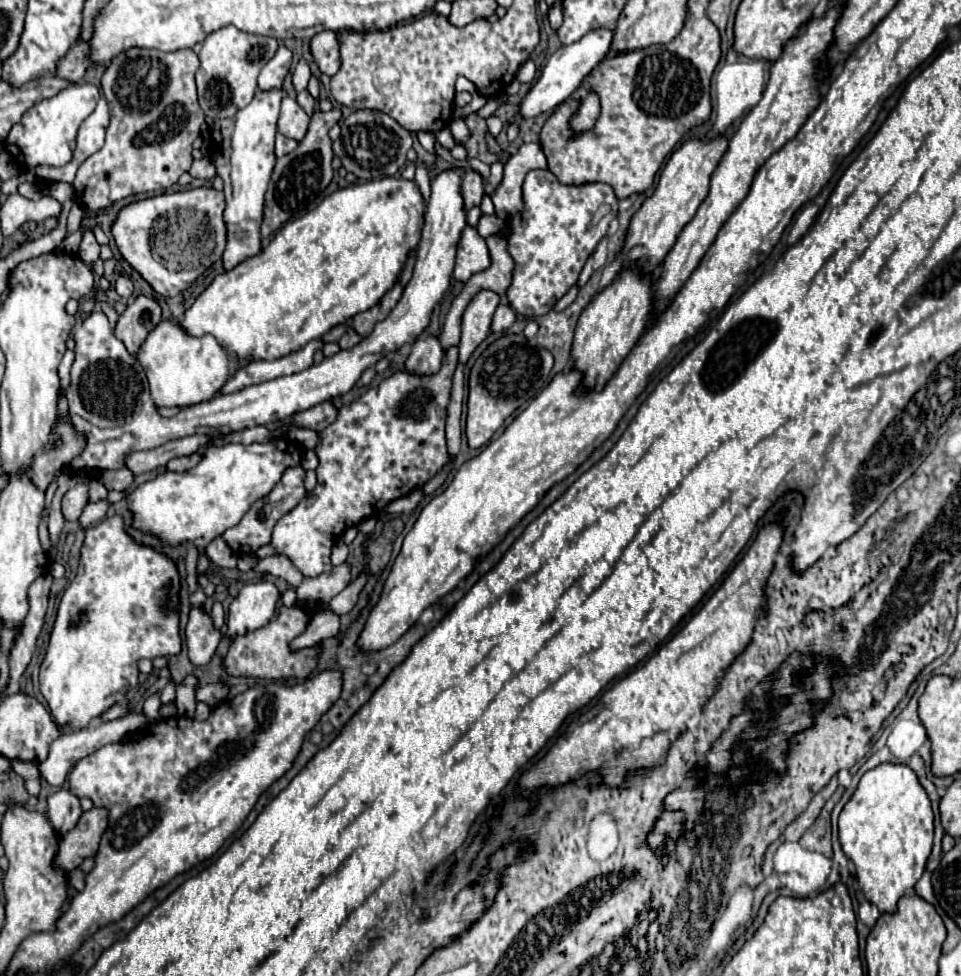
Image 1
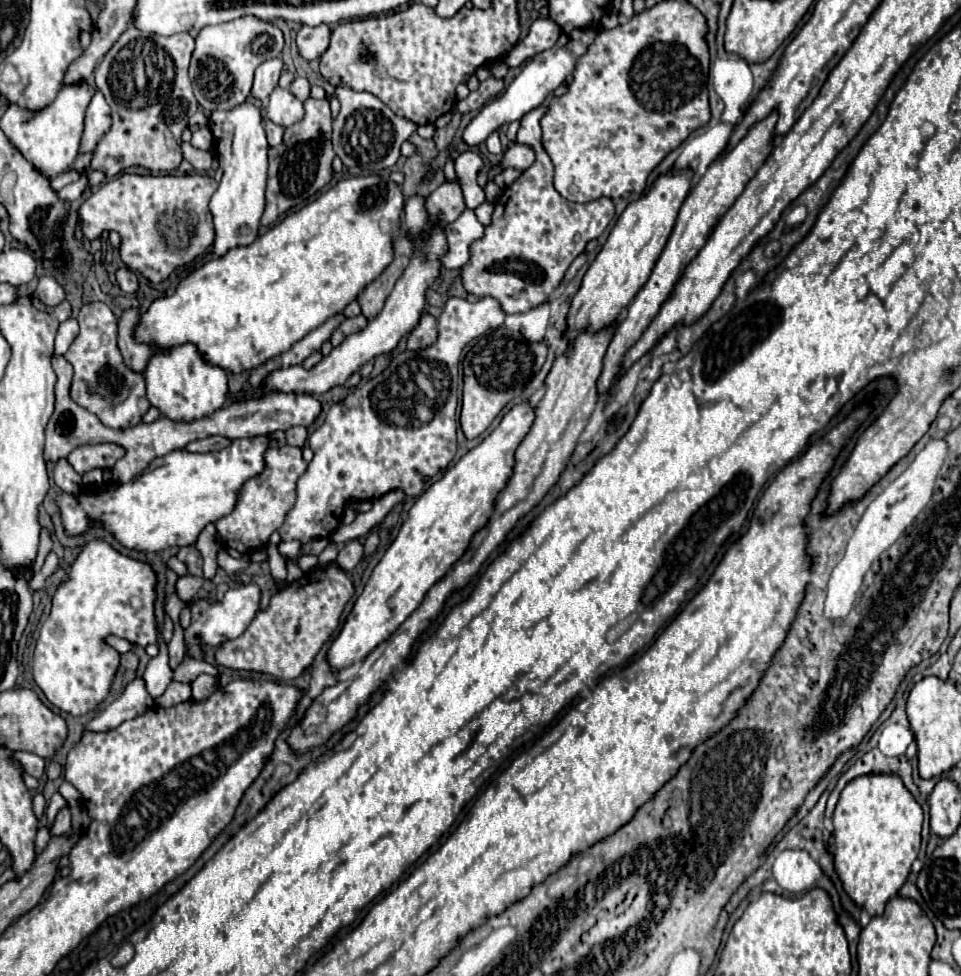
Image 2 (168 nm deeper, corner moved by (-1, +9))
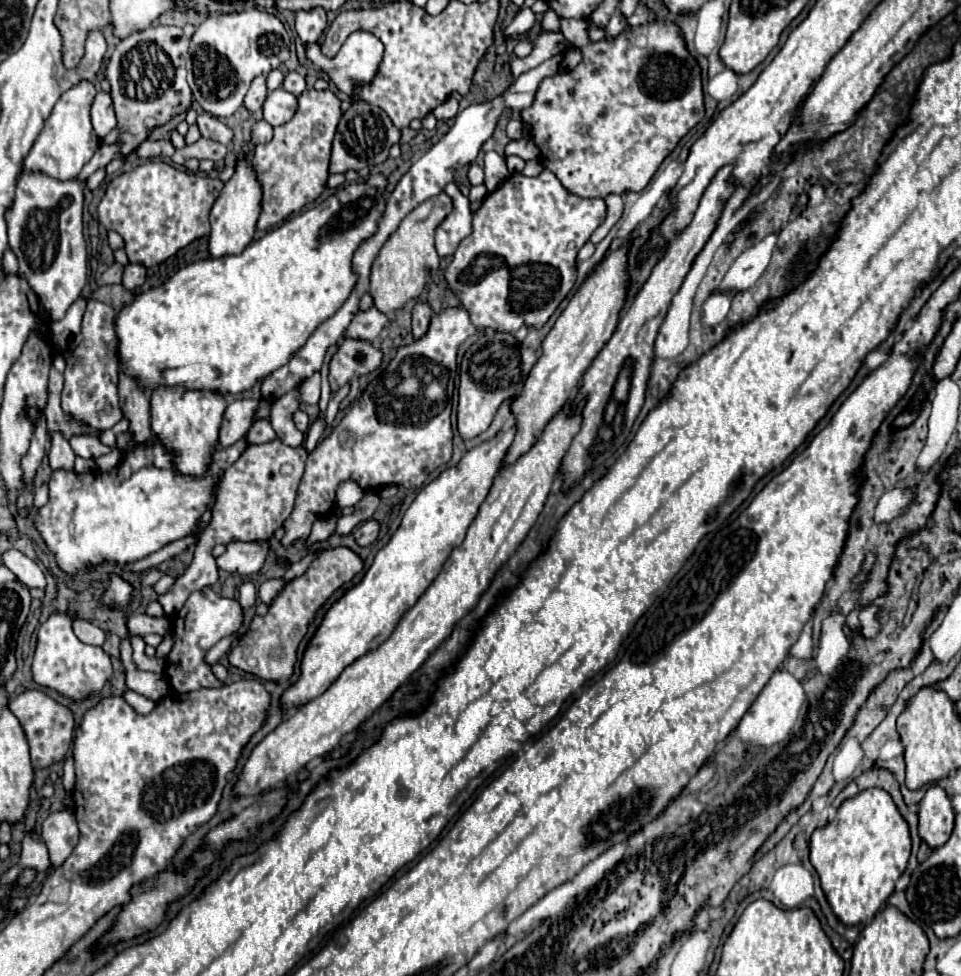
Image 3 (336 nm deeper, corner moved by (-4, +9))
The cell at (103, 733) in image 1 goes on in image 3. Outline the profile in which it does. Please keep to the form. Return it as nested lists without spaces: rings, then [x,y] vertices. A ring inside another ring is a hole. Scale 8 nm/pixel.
[[[122,640],[122,664],[126,668],[126,686],[136,694],[150,694],[150,700],[158,702],[168,694],[168,682],[162,674],[142,672],[132,660],[132,646],[128,640]]]

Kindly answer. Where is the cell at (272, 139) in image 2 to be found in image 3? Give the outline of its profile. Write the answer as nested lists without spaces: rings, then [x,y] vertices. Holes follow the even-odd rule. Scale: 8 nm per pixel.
[[[266,120],[256,122],[252,130],[254,130],[254,134],[252,134],[252,142],[254,142],[254,144],[266,144],[266,142],[270,142],[272,136],[274,136],[274,128],[272,128]]]

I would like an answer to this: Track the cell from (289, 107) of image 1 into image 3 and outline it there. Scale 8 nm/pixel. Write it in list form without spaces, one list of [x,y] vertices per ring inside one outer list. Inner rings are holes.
[[[278,88],[266,96],[264,102],[264,120],[272,126],[282,126],[292,120],[298,108],[298,98],[284,88]]]

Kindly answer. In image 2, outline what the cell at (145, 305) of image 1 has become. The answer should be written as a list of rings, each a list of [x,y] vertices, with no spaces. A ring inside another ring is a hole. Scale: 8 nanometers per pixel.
[[[131,308],[125,310],[121,320],[119,320],[119,350],[123,354],[125,366],[129,366],[133,372],[143,374],[149,358],[151,358],[151,348],[147,344],[137,344],[133,340],[133,328],[139,320],[139,310]]]

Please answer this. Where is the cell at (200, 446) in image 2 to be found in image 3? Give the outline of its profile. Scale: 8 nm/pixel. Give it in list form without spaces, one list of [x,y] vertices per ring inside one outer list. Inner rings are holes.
[[[236,400],[228,404],[220,426],[220,436],[218,436],[220,448],[228,448],[248,434],[252,426],[250,416],[254,416],[256,406],[258,406],[258,400]]]

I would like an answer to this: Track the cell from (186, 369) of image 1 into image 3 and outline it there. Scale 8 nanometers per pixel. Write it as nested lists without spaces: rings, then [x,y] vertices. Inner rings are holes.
[[[156,386],[150,398],[152,406],[152,432],[158,440],[176,454],[176,468],[182,474],[200,476],[210,464],[212,450],[218,442],[220,422],[226,410],[226,398],[214,390],[188,390],[176,386]]]

